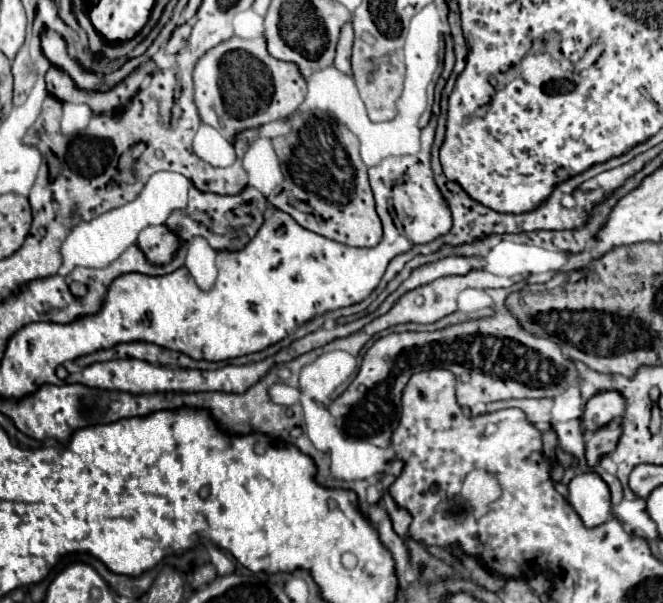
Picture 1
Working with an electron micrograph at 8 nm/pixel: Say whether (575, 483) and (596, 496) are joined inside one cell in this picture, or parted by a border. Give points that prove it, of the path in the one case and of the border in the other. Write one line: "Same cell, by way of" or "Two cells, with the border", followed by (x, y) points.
Same cell, by way of (586, 489)

